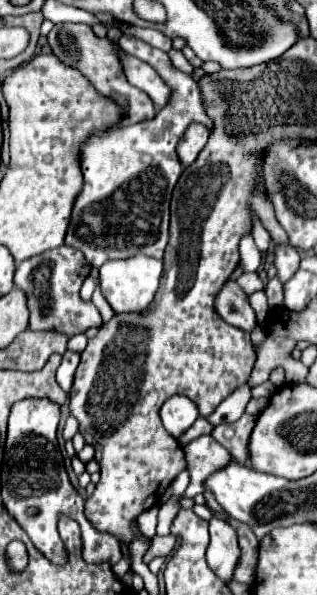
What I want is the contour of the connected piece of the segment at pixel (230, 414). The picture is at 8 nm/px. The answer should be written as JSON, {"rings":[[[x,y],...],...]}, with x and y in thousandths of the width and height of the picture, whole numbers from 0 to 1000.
{"rings":[[[757,647],[719,671],[707,671],[675,694],[662,694],[650,704],[669,711],[669,714],[694,714],[694,711],[732,711],[744,708],[763,694],[770,694],[770,684],[776,677],[789,674],[795,667],[795,650],[789,647]]]}

